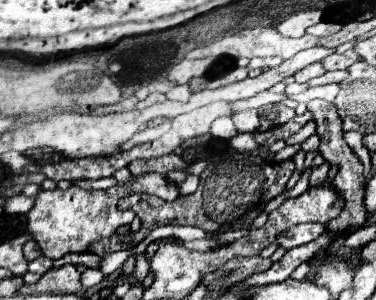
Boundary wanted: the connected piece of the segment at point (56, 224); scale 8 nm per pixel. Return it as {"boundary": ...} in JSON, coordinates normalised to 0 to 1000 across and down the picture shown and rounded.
{"boundary":[[[383,580],[356,593],[351,607],[309,613],[287,633],[218,633],[218,627],[181,627],[181,633],[112,633],[96,653],[90,693],[74,707],[74,760],[90,780],[90,800],[106,813],[112,847],[122,860],[165,860],[181,840],[234,840],[234,827],[271,800],[309,780],[309,767],[330,747],[351,740],[351,707],[314,700],[314,667],[335,647],[362,633],[388,633],[431,667],[468,667],[479,653],[473,620],[463,620],[431,580]]]}

